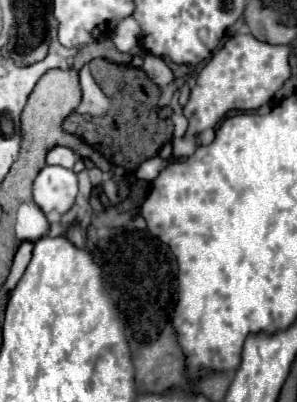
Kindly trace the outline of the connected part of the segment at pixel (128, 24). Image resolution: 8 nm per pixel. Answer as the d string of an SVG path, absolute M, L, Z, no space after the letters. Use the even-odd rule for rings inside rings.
M126 17L124 21L118 23L114 35L112 35L112 41L114 45L118 47L118 51L132 51L138 41L140 41L140 29L138 29L138 23L134 21L134 17Z

